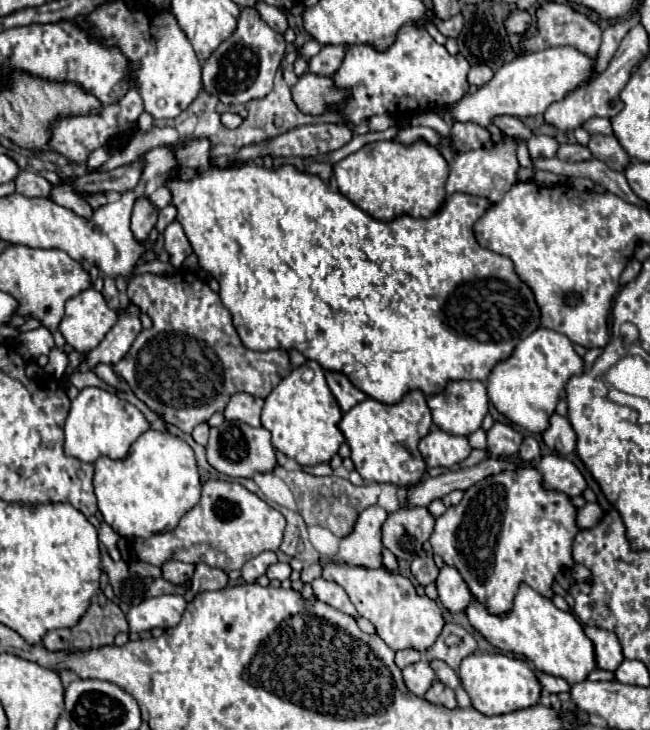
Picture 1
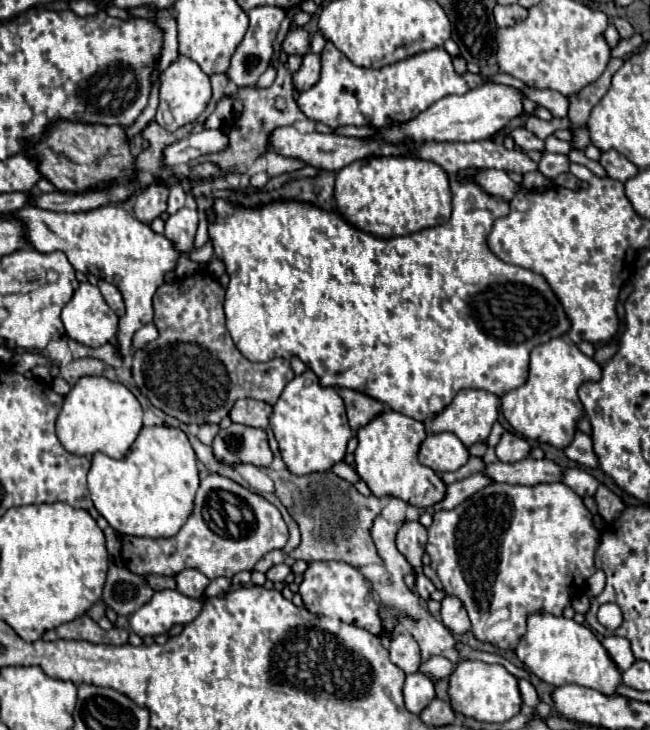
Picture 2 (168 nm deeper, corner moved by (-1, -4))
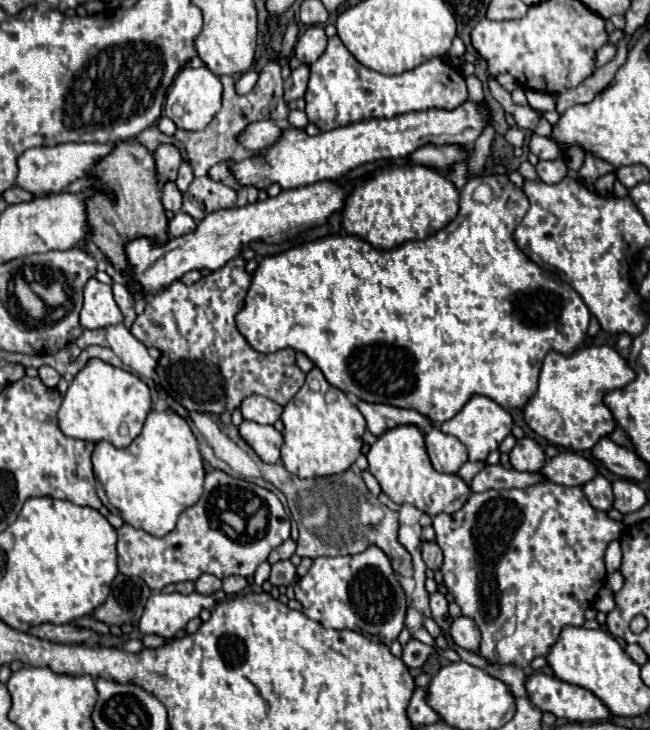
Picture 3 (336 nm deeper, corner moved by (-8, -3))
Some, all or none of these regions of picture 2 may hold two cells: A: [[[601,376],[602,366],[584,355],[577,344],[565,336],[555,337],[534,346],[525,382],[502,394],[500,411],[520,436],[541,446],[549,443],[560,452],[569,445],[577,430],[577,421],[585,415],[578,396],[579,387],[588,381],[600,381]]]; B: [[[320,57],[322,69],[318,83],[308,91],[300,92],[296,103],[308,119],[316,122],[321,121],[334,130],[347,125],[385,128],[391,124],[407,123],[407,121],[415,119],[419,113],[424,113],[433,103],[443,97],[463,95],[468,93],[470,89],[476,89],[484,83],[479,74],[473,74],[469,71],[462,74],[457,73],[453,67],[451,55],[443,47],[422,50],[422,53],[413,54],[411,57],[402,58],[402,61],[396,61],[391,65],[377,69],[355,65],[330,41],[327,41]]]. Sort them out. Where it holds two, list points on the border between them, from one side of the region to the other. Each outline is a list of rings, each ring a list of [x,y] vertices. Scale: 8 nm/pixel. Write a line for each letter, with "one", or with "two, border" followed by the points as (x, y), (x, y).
A: one
B: one

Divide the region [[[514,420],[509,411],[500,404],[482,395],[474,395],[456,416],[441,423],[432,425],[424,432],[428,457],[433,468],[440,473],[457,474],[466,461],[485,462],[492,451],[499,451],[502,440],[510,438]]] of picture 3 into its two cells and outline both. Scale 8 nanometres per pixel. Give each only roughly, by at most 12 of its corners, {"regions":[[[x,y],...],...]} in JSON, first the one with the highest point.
{"regions":[[[474,395],[442,432],[464,444],[470,462],[485,462],[510,438],[509,411]],[[437,425],[424,432],[430,463],[457,474],[468,461],[464,444]]]}

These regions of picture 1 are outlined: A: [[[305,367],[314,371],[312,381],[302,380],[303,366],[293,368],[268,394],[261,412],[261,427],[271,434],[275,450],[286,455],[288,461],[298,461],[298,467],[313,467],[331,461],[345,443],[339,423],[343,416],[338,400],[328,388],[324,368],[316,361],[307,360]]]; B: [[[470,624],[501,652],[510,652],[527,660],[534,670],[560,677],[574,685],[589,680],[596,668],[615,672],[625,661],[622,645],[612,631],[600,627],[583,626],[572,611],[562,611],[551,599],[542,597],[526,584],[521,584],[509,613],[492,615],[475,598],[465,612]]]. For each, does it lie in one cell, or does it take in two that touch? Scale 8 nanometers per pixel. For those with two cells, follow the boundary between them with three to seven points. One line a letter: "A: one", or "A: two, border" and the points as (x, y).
A: one
B: two, border (583, 626), (582, 628), (586, 636), (592, 642), (597, 667)

